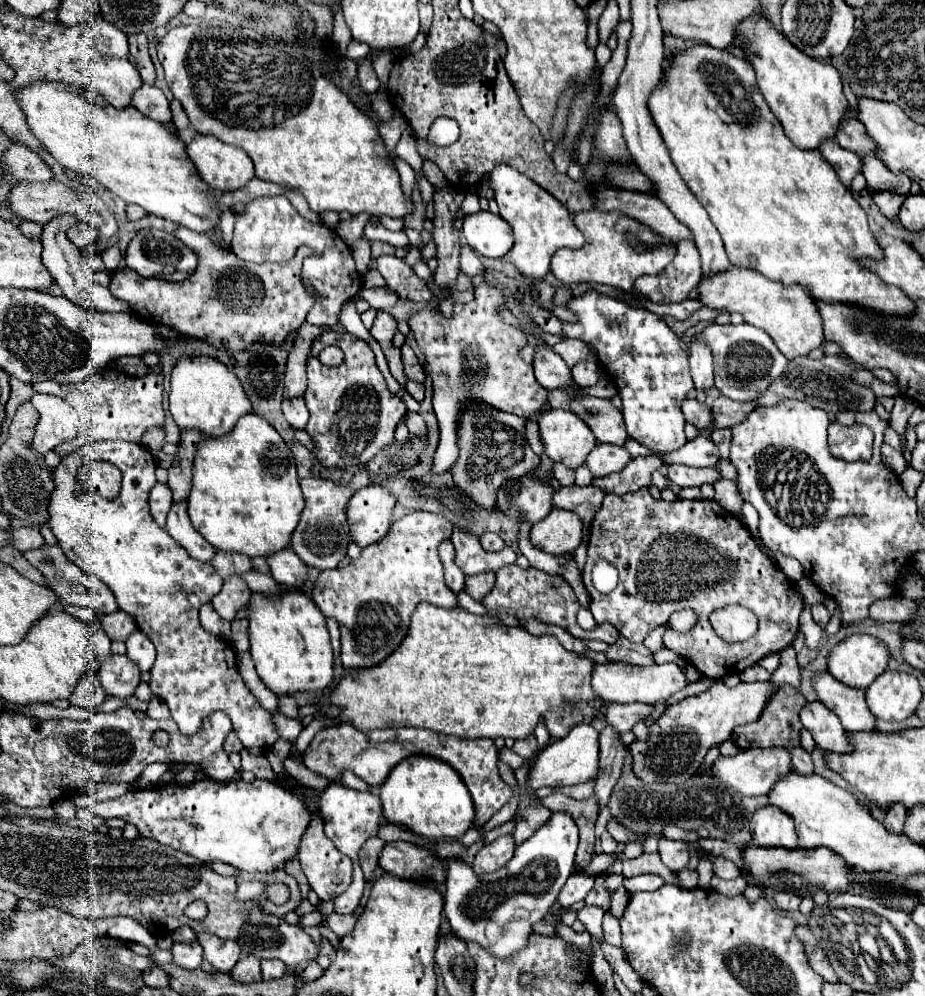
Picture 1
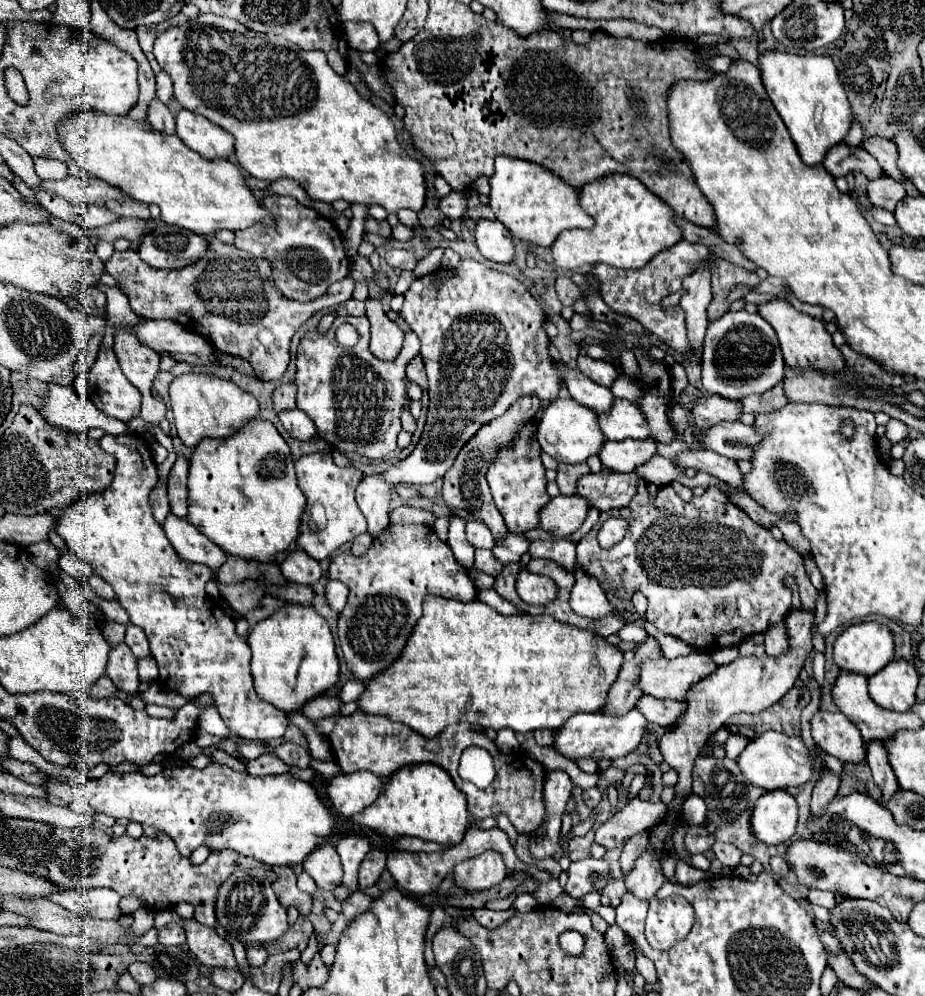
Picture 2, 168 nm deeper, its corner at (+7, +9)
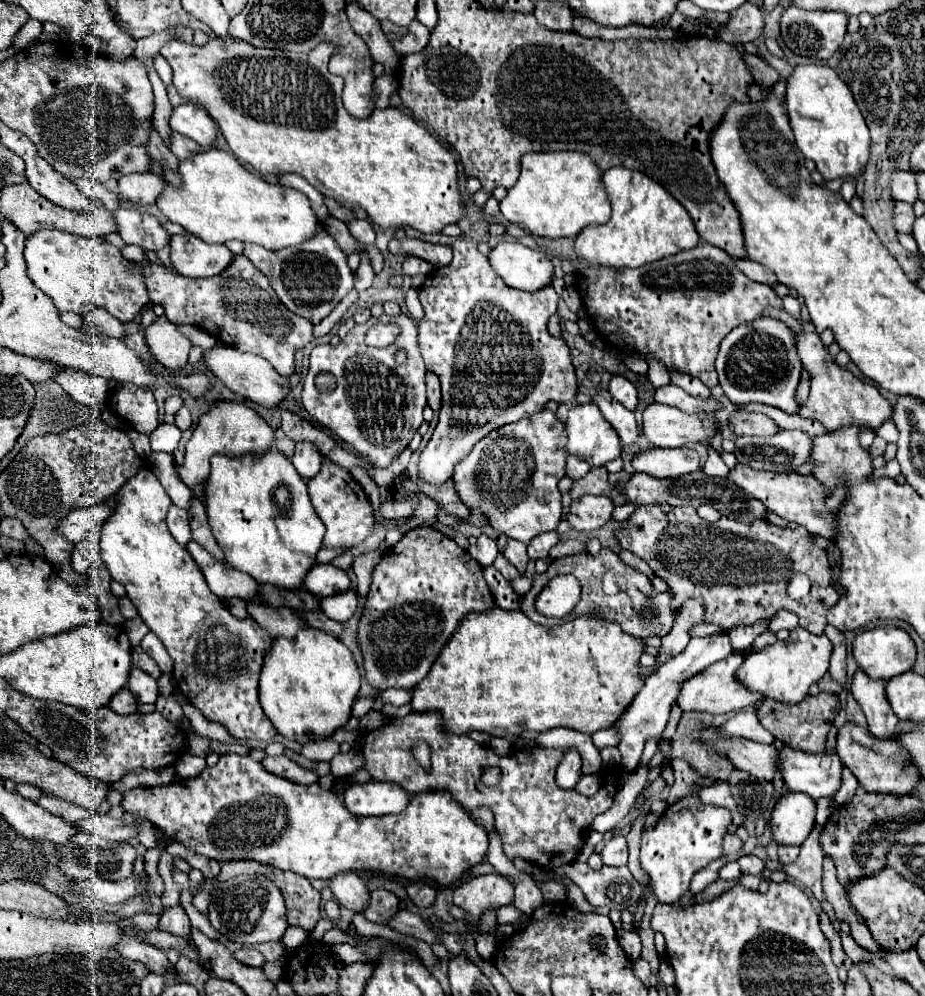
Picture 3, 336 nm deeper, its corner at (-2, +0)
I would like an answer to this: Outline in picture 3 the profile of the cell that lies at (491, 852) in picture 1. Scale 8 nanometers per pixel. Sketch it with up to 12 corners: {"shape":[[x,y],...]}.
{"shape":[[501,874],[463,880],[455,906],[469,924],[489,908],[513,902],[513,884]]}

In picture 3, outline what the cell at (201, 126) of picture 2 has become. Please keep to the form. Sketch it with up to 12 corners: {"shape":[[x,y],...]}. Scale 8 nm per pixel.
{"shape":[[197,104],[173,108],[169,126],[205,150],[217,124]]}

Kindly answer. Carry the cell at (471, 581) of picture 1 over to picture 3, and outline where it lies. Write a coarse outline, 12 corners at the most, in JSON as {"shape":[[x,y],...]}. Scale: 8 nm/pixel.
{"shape":[[499,554],[493,566],[507,578],[519,576],[517,568]]}

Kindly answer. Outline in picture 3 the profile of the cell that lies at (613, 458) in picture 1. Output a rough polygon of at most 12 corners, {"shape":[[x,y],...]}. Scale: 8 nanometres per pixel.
{"shape":[[691,448],[641,450],[635,472],[673,478],[701,470]]}

